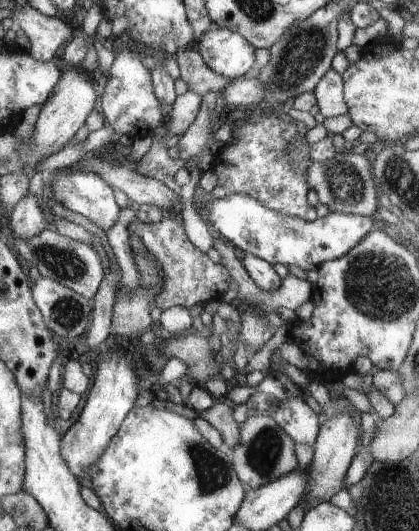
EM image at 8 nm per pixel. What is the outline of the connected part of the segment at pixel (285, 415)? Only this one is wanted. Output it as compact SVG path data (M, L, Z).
M290 397L280 401L271 416L294 443L311 446L316 443L320 419L302 397Z

